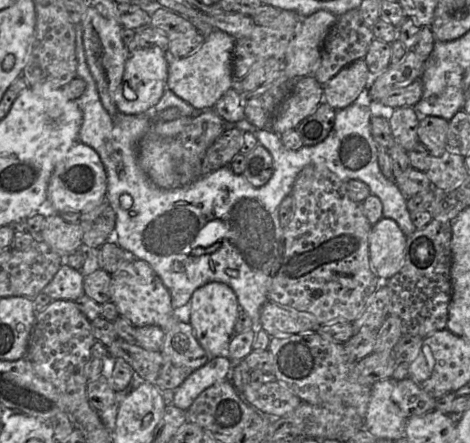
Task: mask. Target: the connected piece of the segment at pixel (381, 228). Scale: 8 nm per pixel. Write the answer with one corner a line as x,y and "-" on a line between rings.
382,217
369,234
369,256
374,272
389,280
400,271
406,255
407,236
393,219

